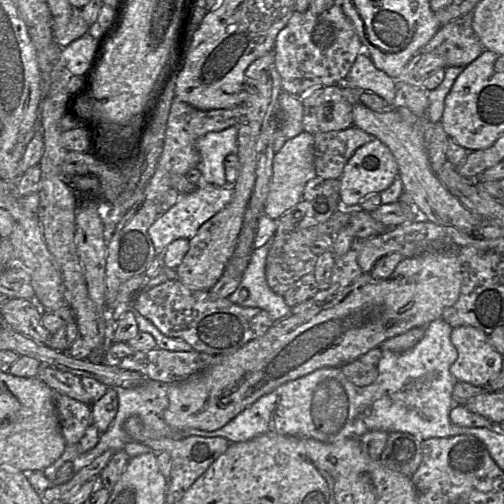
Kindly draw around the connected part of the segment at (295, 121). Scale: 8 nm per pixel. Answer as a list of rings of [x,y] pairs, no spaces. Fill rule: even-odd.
[[[282,91],[277,99],[278,130],[286,139],[293,138],[303,131],[302,119],[301,99]]]

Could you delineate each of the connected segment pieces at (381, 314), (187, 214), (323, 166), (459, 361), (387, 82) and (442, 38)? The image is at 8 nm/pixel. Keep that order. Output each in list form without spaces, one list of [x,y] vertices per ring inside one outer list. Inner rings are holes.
[[[455,251],[427,252],[403,258],[386,279],[374,279],[369,273],[363,273],[326,304],[275,322],[264,335],[246,343],[237,351],[225,356],[214,356],[206,369],[170,384],[167,392],[168,407],[163,418],[169,426],[176,429],[218,430],[260,397],[284,383],[318,369],[341,367],[369,350],[379,348],[389,338],[412,328],[426,327],[430,322],[441,319],[443,311],[458,300],[461,284],[461,264]]]
[[[202,183],[193,192],[179,194],[177,202],[159,215],[148,229],[156,255],[162,254],[166,246],[174,240],[193,238],[202,224],[220,212],[232,200],[233,195],[232,186],[218,187],[208,183]]]
[[[354,126],[314,134],[313,163],[316,176],[323,180],[339,179],[354,152],[371,140],[368,133]]]
[[[460,326],[452,328],[450,339],[458,354],[450,367],[454,380],[487,388],[503,364],[503,356],[492,347],[489,336],[474,327]]]
[[[360,52],[345,77],[346,85],[371,91],[380,96],[389,108],[395,106],[395,82],[386,73],[375,68],[371,58]]]
[[[472,12],[443,26],[419,52],[440,56],[447,67],[465,68],[485,50],[472,28]]]

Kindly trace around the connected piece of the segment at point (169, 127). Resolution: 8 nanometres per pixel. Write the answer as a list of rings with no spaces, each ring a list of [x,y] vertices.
[[[174,98],[167,120],[162,153],[158,159],[155,171],[144,188],[144,201],[158,201],[164,193],[171,189],[172,174],[185,175],[196,168],[200,162],[200,154],[196,141],[209,132],[222,131],[231,126],[237,126],[240,118],[240,107],[230,109],[200,110],[190,104]]]

